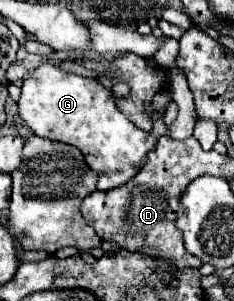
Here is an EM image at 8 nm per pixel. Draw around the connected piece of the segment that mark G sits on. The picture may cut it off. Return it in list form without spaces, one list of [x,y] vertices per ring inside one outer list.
[[[50,62],[38,66],[24,80],[18,112],[36,136],[76,146],[84,154],[88,166],[100,174],[98,190],[112,190],[132,180],[142,168],[146,152],[156,148],[158,142],[154,132],[144,132],[126,118],[116,106],[112,92],[98,80],[62,72]]]

